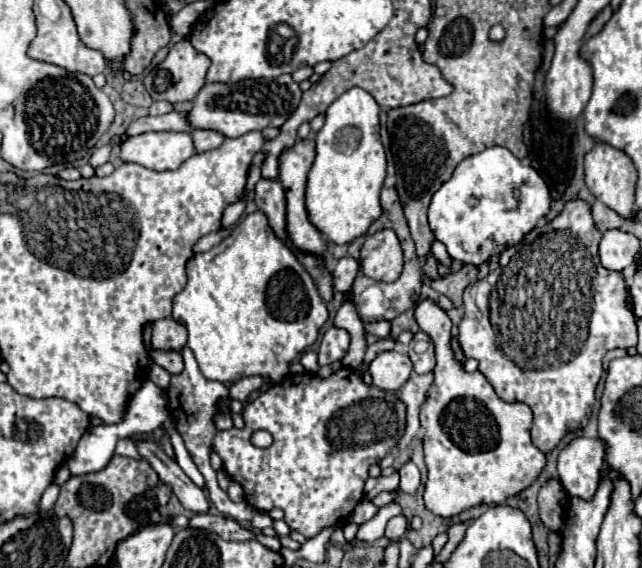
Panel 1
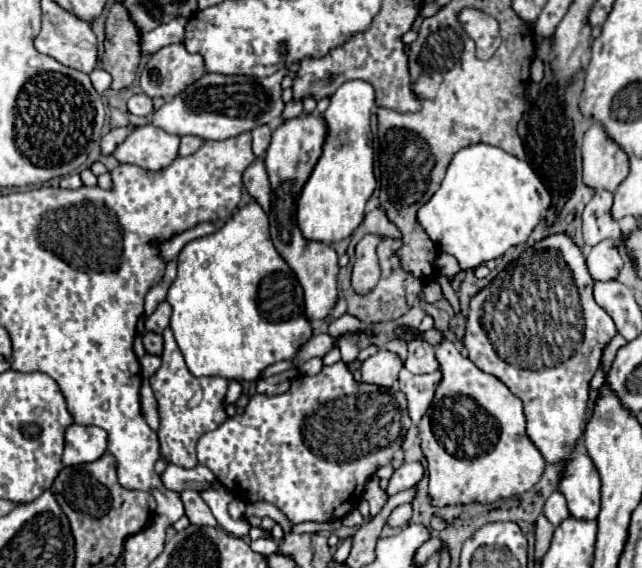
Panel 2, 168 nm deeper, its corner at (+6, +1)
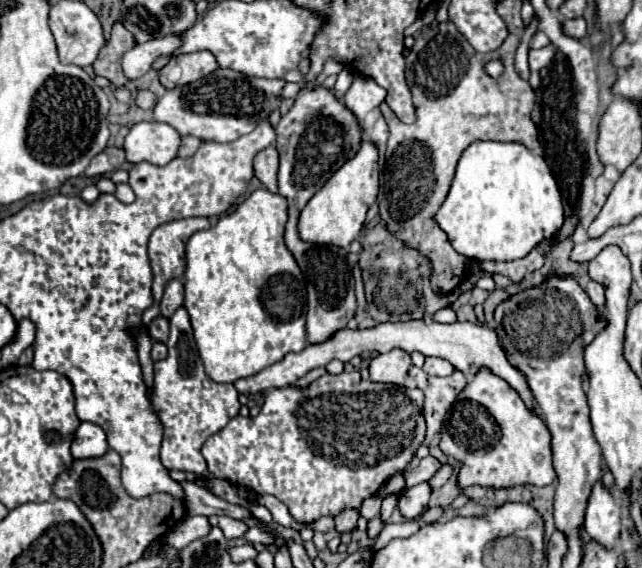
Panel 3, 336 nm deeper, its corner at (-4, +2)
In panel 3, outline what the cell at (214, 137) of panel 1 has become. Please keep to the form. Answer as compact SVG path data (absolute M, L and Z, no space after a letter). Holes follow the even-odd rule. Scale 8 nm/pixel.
M183 136L183 138L181 138L179 156L181 156L181 158L187 158L187 156L195 154L195 152L199 150L199 146L201 146L201 144L203 144L203 142L201 142L199 138L195 138L195 136Z

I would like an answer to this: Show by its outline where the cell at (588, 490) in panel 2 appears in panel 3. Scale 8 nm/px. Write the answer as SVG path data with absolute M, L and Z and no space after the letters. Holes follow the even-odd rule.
M595 482L591 488L591 498L585 510L585 530L589 538L597 540L599 544L613 548L617 536L621 534L621 506L613 498L611 490L603 486L603 482Z

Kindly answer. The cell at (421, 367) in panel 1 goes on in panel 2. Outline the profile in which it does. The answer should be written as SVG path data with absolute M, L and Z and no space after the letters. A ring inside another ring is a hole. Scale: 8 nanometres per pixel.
M413 341L409 343L409 357L405 361L405 367L413 373L433 373L439 369L439 361L435 357L435 349L429 347L425 341Z

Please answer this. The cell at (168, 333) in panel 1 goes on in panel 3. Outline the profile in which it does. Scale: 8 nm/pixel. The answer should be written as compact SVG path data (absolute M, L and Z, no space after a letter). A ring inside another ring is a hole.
M171 280L161 300L161 316L171 318L171 314L175 314L179 306L183 306L183 284L181 280Z

